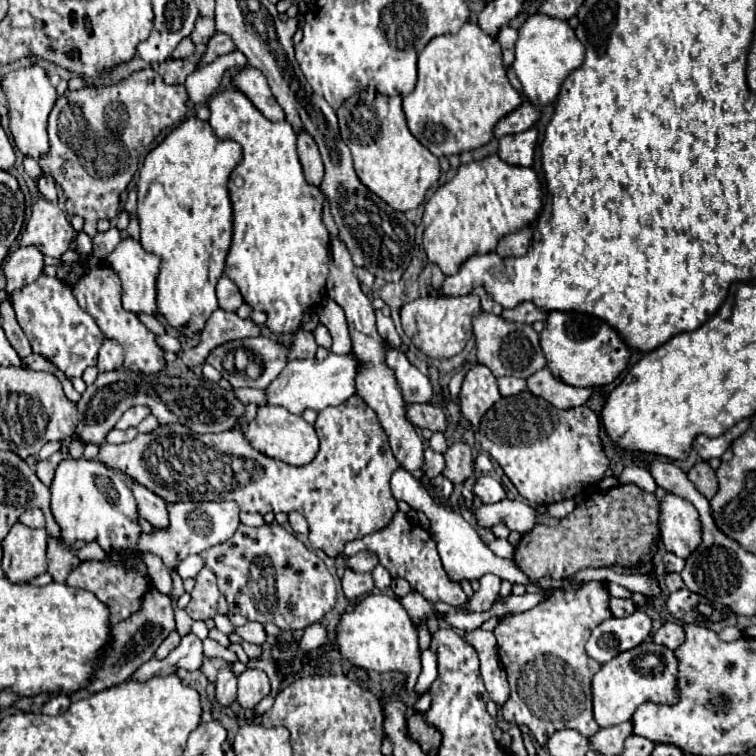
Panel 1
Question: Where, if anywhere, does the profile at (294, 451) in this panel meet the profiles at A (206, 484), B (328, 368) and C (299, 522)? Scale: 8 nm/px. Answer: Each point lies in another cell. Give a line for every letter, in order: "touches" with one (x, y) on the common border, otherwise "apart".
A: touches (281, 459)
B: touches (286, 408)
C: apart

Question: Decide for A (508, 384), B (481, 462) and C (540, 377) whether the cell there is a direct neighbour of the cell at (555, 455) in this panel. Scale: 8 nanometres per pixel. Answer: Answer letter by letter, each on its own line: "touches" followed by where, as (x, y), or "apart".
A: touches (513, 395)
B: touches (487, 454)
C: touches (550, 403)

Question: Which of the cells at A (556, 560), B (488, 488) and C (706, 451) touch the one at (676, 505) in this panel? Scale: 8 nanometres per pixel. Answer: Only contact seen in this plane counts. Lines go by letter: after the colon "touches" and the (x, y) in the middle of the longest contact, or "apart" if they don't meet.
A: touches (658, 520)
B: apart
C: apart

